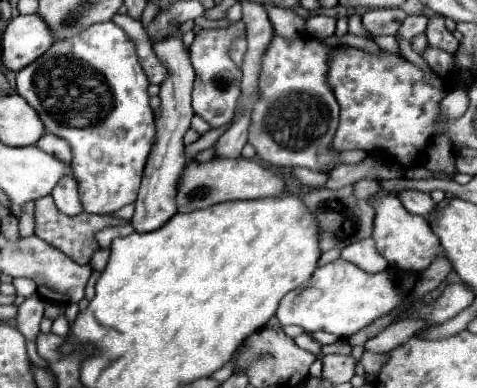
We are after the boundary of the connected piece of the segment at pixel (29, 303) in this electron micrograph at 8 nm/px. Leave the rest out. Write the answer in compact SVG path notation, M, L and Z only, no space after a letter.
M34 293L34 295L30 295L20 305L20 313L16 317L18 331L26 337L28 357L38 367L48 367L48 365L44 365L44 361L40 361L40 355L36 353L36 347L32 345L32 339L36 339L36 333L40 331L40 321L42 321L42 315L44 315L44 305L46 305L46 301L38 293Z

